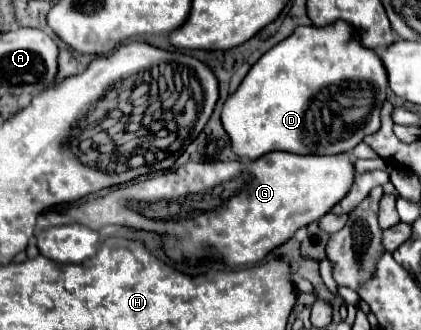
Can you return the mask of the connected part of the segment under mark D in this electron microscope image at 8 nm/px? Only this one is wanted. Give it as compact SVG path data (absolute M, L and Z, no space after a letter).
M337 21L327 27L297 27L287 41L267 51L247 73L239 89L229 95L221 111L221 123L231 137L233 153L251 161L271 151L295 155L339 155L349 153L363 137L379 129L379 109L387 93L387 73L379 55L359 43L355 29Z

